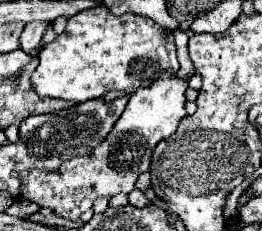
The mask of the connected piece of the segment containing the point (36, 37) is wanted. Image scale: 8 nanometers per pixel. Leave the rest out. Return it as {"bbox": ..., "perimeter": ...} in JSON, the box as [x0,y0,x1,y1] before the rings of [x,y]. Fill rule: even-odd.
{"bbox":[20,21,52,51],"perimeter":[[[36,21],[36,23],[28,23],[22,31],[22,37],[20,37],[20,43],[22,43],[22,49],[24,51],[32,51],[40,45],[40,39],[44,35],[44,31],[52,27],[52,23],[48,21]]]}

